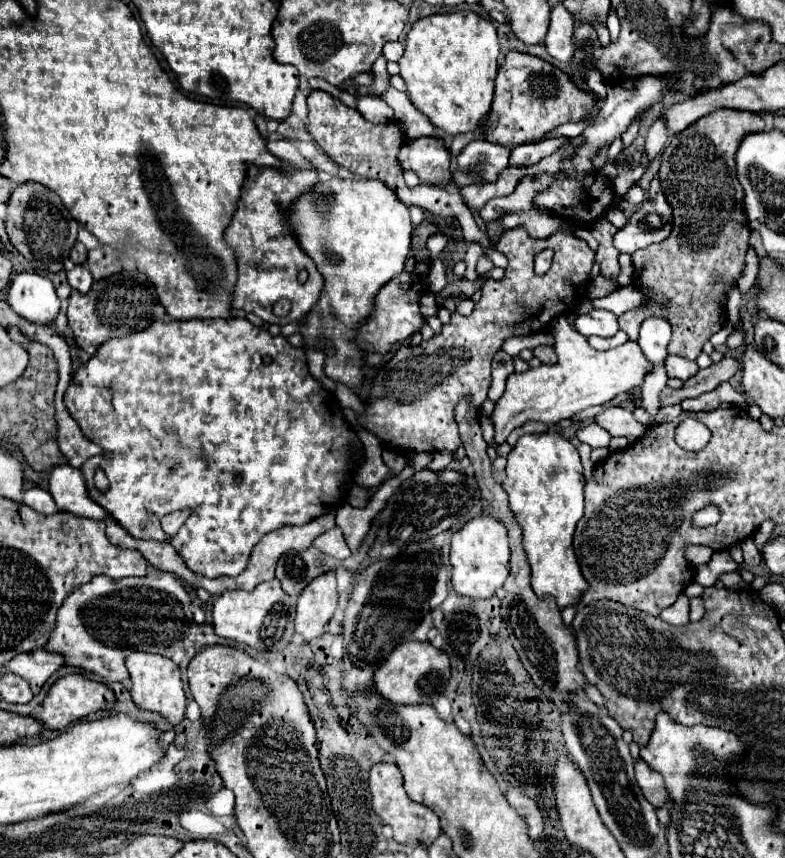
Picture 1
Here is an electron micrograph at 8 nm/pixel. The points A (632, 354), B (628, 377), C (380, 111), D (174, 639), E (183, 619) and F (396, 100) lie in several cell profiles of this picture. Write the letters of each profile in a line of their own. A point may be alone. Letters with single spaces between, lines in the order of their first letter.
A B
C
D E
F

